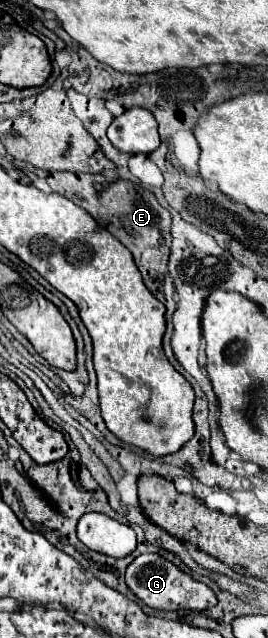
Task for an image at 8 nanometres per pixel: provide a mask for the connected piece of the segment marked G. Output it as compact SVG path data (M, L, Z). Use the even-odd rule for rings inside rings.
M155 553L139 555L127 567L125 583L135 593L135 597L141 599L145 605L149 605L153 609L163 609L163 611L181 611L181 609L183 611L203 611L203 609L213 607L217 601L215 593L207 585L191 579L187 573L179 571L171 561L167 561Z

